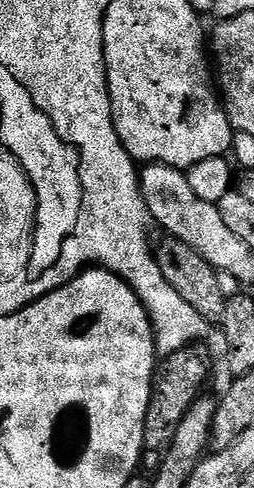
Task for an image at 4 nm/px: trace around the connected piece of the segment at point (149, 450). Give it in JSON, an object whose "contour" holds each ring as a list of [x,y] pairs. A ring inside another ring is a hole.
{"contour":[[[189,346],[174,354],[163,357],[159,361],[155,376],[152,377],[152,397],[146,410],[144,423],[144,455],[143,467],[155,470],[162,466],[162,458],[166,450],[174,442],[174,434],[178,430],[182,418],[186,418],[186,410],[201,399],[204,383],[208,380],[208,356],[200,346]]]}

